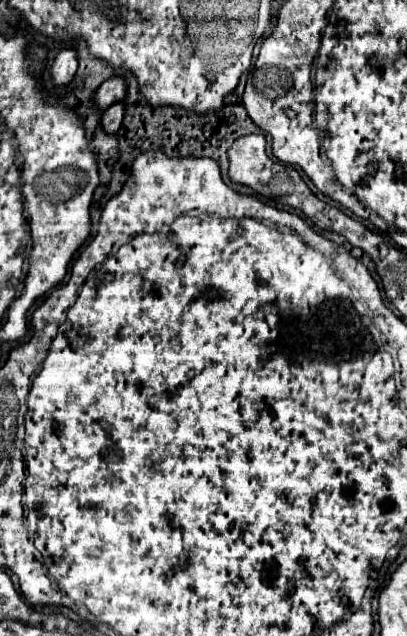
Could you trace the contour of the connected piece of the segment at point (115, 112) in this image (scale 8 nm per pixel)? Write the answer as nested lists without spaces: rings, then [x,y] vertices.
[[[115,104],[115,106],[109,106],[103,114],[101,114],[101,128],[107,132],[107,134],[115,134],[121,126],[121,120],[123,120],[123,104]]]

